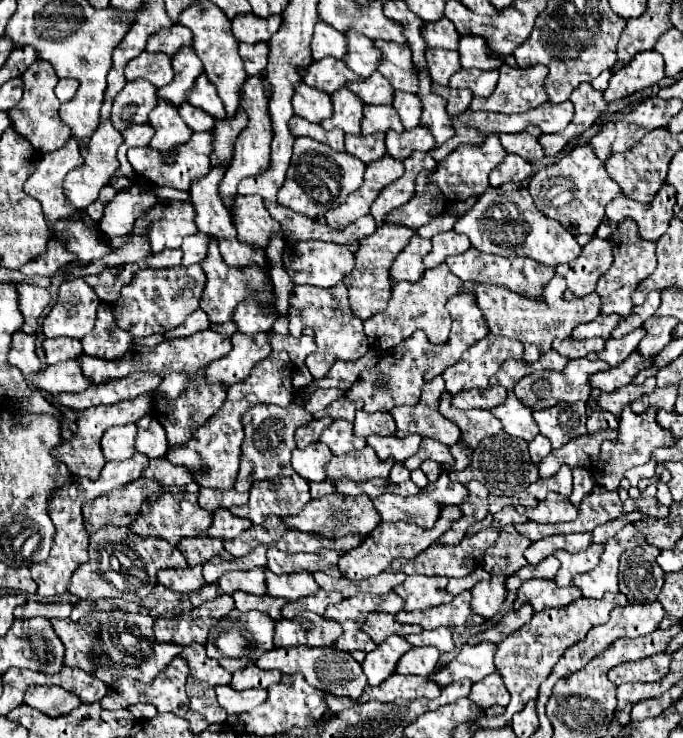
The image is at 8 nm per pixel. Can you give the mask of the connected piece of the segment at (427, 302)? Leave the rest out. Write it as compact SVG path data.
M445 263L439 265L437 269L427 269L417 283L405 283L405 281L393 283L391 301L387 309L365 321L365 333L369 337L371 351L387 351L399 345L417 329L425 331L427 339L433 341L433 345L445 343L451 329L451 317L449 317L449 311L445 309L445 303L449 297L461 291L461 285L463 281L459 281L459 277L455 277Z

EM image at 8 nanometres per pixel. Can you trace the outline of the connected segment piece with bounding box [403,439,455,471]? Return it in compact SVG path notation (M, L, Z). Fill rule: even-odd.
M423 439L419 451L417 451L413 457L409 457L403 465L407 465L407 469L413 471L413 469L419 469L425 459L433 459L433 461L445 463L445 465L453 465L453 461L455 461L455 459L451 457L447 445L443 445L443 443L435 441L435 439Z

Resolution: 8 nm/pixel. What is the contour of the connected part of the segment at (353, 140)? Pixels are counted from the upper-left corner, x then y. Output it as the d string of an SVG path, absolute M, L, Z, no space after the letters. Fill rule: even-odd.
M373 133L369 137L345 135L345 149L347 153L361 159L365 165L377 161L385 155L385 133Z

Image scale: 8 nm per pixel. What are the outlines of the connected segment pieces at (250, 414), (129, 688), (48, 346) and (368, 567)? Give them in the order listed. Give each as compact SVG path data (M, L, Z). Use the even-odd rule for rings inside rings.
M307 387L297 391L291 399L291 405L287 407L271 407L271 405L253 405L253 409L247 409L243 413L243 457L239 467L239 477L235 479L237 491L249 491L255 481L271 479L279 475L293 475L291 467L291 451L295 449L295 429L307 425L307 421L313 419L311 413L307 413L297 401L303 401L307 397Z
M175 657L151 683L139 683L133 679L125 679L125 681L115 681L109 687L109 695L103 699L103 707L105 709L123 709L135 703L151 703L157 707L159 713L173 713L177 717L185 717L189 701L187 701L187 693L185 693L185 681L187 681L187 673L189 667L185 663L185 659Z
M57 337L57 339L45 339L43 341L43 351L45 351L45 361L47 363L59 363L59 361L69 361L75 357L81 357L81 341L75 341L71 337Z
M447 505L441 513L441 517L437 519L433 529L421 529L415 523L405 523L405 521L397 521L397 523L379 523L377 529L373 529L359 547L343 553L339 557L339 571L343 577L351 579L351 581L363 581L367 577L379 575L383 571L389 569L391 561L397 557L405 557L405 559L413 559L417 557L423 549L427 549L429 545L433 545L449 527L453 521L457 521L461 517L461 511L457 505Z

